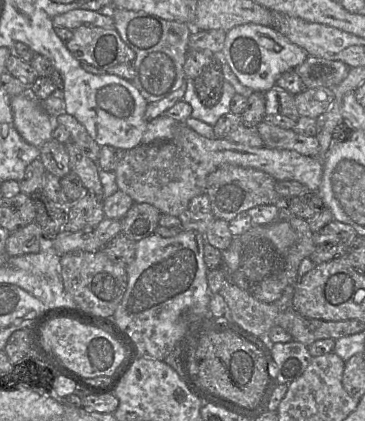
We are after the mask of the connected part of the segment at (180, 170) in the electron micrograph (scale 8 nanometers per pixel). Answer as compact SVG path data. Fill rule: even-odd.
M179 122L176 136L169 141L140 144L127 150L114 172L118 190L129 195L134 203L148 203L156 207L161 214L179 217L188 209L192 198L205 193L208 175L223 164L261 170L276 181L298 181L310 191L318 190L323 172L323 159L317 156L306 156L293 150L265 146L252 147L232 142L226 137L205 138L184 122Z

